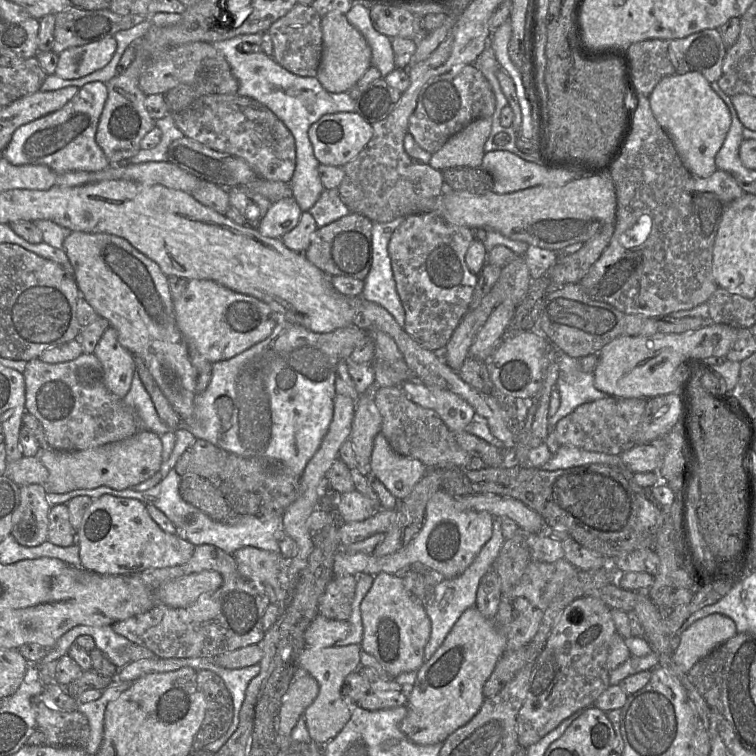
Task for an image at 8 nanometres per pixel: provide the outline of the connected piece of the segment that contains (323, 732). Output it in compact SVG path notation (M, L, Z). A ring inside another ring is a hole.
M361 644L332 646L327 648L306 647L301 653L300 668L313 676L319 684L319 694L314 702L305 710L304 719L312 741L327 744L335 738L348 723L352 715L352 706L345 700L342 687L345 678L359 670L361 665Z

